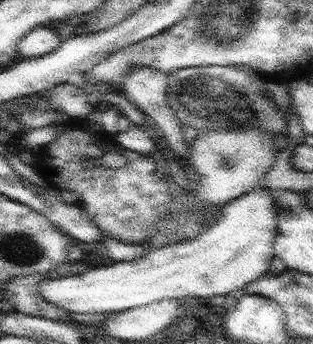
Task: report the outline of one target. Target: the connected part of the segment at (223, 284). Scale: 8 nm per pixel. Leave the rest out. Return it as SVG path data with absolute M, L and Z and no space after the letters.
M256 189L241 198L233 199L222 206L222 217L213 226L207 226L201 235L191 241L176 242L161 249L151 249L135 261L117 262L111 267L97 267L85 273L61 276L40 283L40 297L55 307L73 313L117 313L126 309L138 308L165 299L185 299L187 296L211 298L214 295L227 296L234 289L259 279L269 272L271 260L275 258L274 241L278 232L276 197L282 190Z

